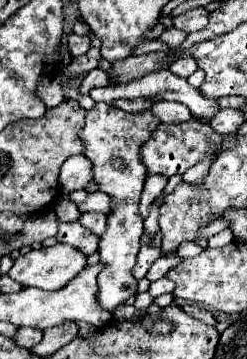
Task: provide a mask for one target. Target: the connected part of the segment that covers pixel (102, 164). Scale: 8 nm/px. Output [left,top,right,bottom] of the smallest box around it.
[82,104,160,310]

